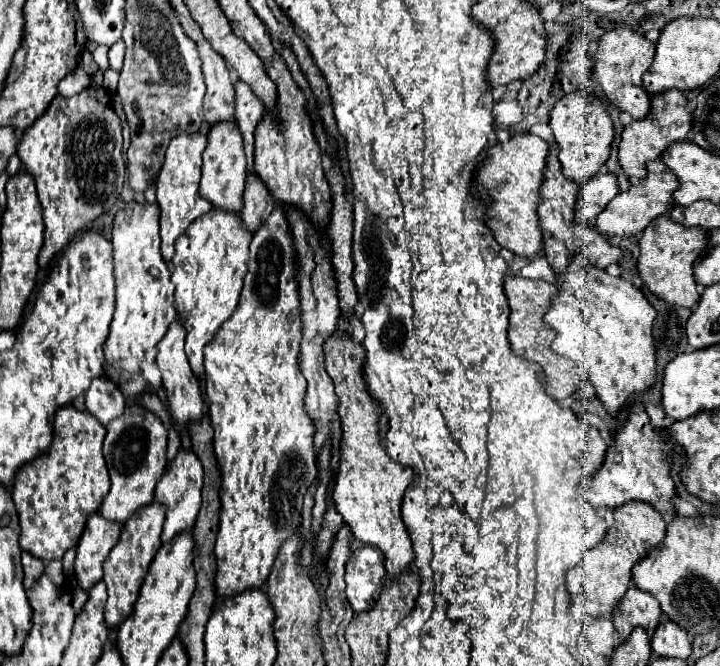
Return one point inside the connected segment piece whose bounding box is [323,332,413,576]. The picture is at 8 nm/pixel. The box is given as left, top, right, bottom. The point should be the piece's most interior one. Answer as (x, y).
(370, 486)

